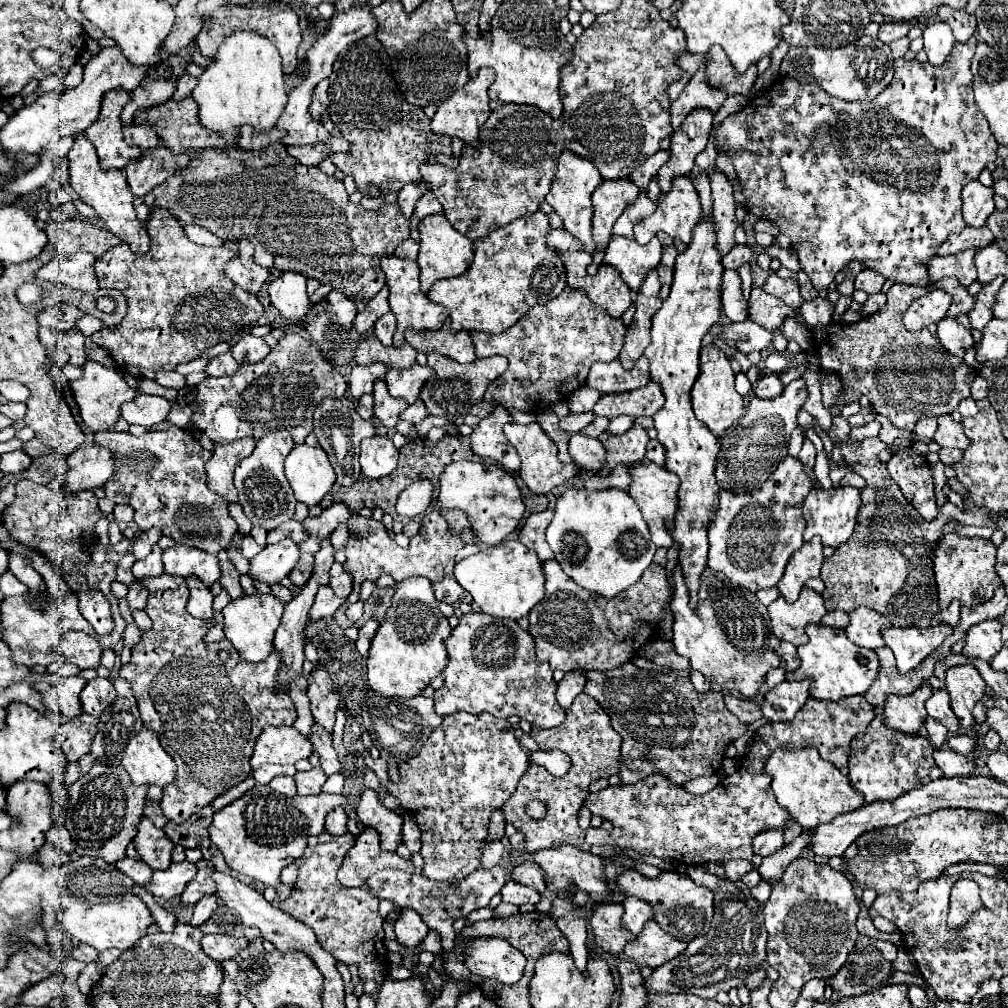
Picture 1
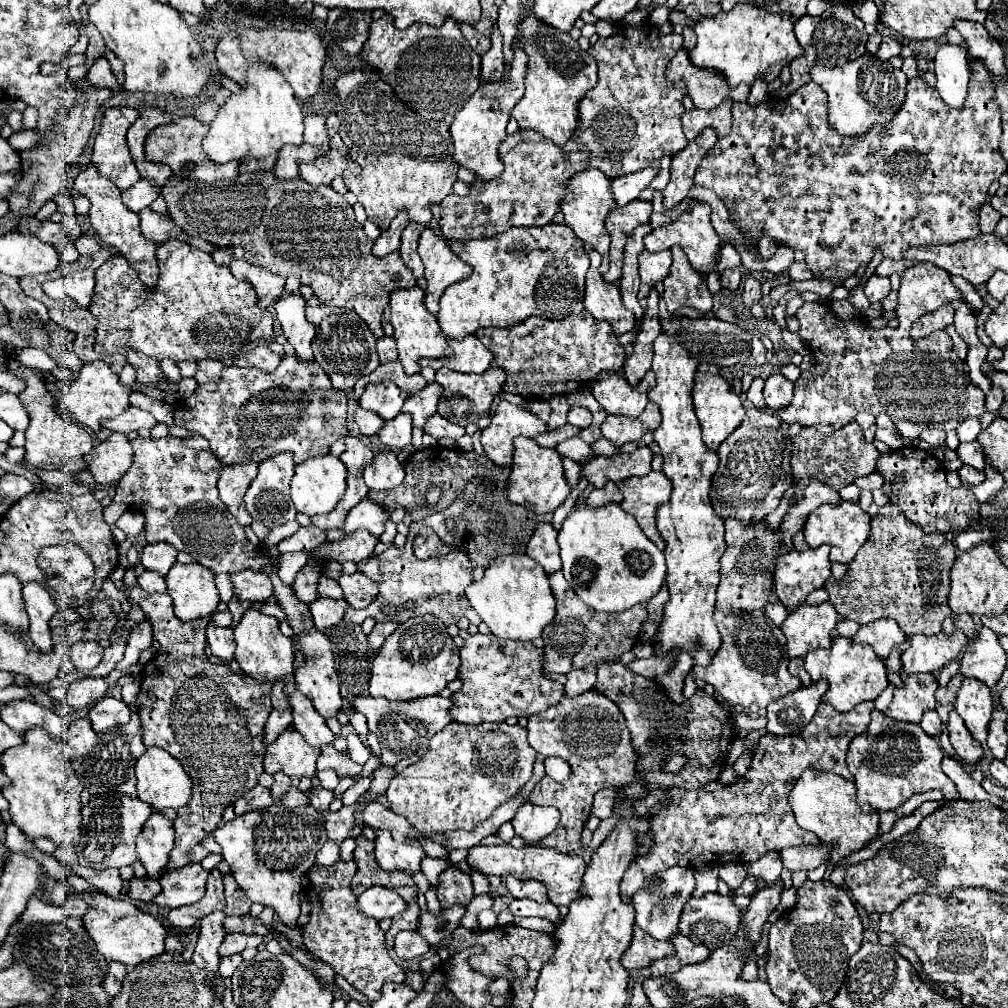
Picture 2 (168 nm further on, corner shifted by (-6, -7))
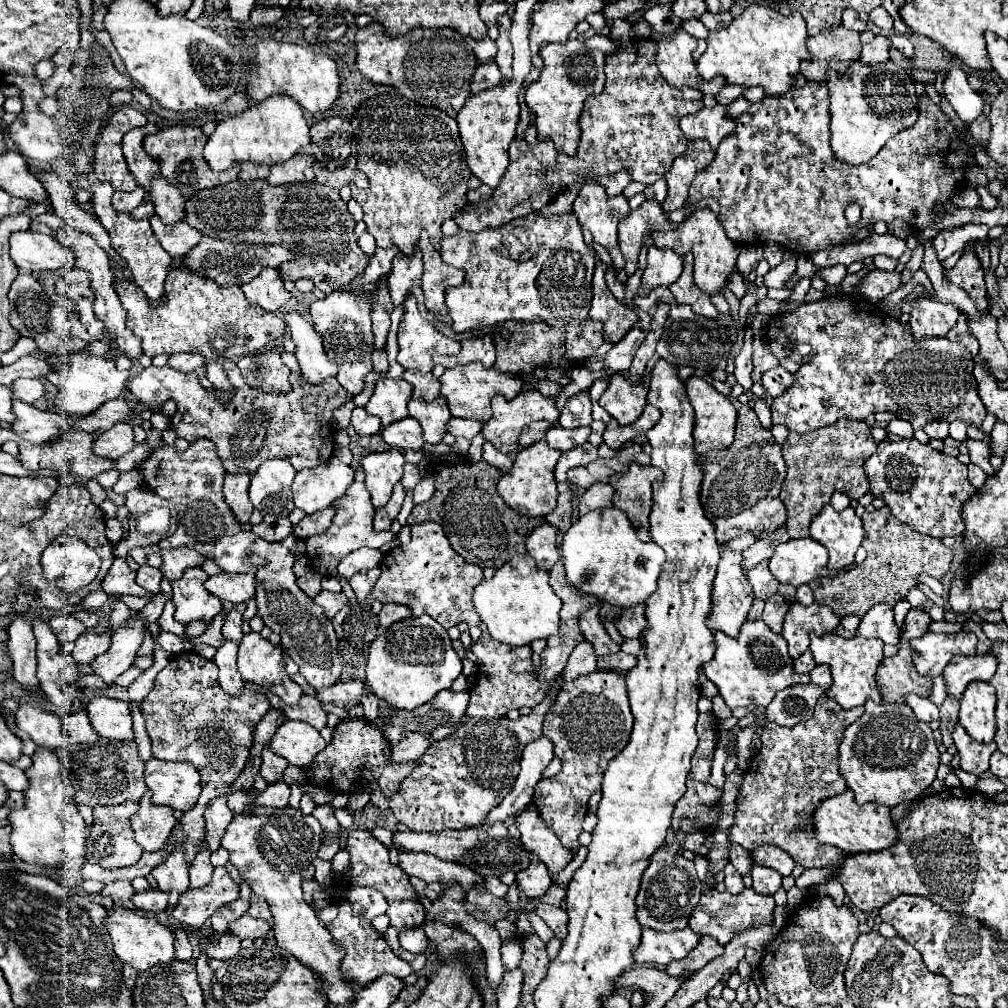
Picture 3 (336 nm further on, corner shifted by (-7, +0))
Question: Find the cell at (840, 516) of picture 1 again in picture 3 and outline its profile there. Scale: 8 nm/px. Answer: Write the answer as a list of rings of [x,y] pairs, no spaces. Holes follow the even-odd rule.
[[[825,505],[811,521],[811,537],[829,549],[829,569],[839,569],[855,561],[855,551],[865,539],[865,527],[853,507],[835,511]]]

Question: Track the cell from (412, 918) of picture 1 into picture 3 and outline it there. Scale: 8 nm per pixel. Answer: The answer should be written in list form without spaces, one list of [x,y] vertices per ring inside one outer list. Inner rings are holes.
[[[423,927],[405,929],[403,933],[399,933],[399,941],[401,941],[401,947],[411,953],[425,953],[425,949],[429,947],[429,939],[427,939]]]

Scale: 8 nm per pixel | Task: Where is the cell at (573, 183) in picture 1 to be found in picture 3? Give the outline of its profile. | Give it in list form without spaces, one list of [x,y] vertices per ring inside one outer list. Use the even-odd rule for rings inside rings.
[[[585,183],[573,203],[573,213],[581,227],[591,231],[593,241],[603,245],[609,251],[615,267],[621,269],[625,259],[617,245],[617,225],[619,219],[629,215],[629,211],[631,209],[625,197],[607,197],[599,183]]]

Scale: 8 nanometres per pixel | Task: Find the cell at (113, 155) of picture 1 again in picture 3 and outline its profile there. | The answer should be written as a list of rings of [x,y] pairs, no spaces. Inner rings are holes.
[[[131,105],[121,107],[101,129],[95,145],[93,171],[99,181],[109,181],[117,191],[133,191],[137,187],[135,177],[131,177],[127,163],[123,161],[121,139],[129,129],[139,127],[141,123],[147,123],[147,117],[141,111]]]

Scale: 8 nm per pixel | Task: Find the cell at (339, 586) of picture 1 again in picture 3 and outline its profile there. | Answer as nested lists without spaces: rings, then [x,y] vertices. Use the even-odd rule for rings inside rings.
[[[375,567],[375,569],[363,569],[363,571],[355,573],[355,575],[349,579],[349,585],[351,585],[351,589],[355,591],[359,603],[365,601],[365,597],[367,597],[369,591],[373,589],[375,581],[379,579],[379,575],[381,575],[381,569]]]

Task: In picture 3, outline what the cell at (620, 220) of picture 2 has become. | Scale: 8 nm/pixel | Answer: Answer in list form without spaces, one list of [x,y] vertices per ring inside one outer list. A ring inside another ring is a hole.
[[[645,201],[639,209],[633,209],[621,223],[619,223],[619,247],[625,257],[625,273],[633,275],[637,269],[637,255],[641,249],[641,237],[647,229],[653,231],[667,231],[675,229],[669,223],[667,213],[663,213],[657,201]]]

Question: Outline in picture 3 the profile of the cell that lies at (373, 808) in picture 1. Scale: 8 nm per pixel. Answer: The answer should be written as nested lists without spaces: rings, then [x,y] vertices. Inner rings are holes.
[[[399,853],[399,867],[407,873],[407,875],[415,875],[427,883],[441,883],[441,885],[451,885],[453,881],[457,881],[465,891],[469,891],[473,885],[483,885],[483,877],[477,875],[475,871],[467,869],[465,865],[455,865],[453,861],[443,861],[431,853]]]

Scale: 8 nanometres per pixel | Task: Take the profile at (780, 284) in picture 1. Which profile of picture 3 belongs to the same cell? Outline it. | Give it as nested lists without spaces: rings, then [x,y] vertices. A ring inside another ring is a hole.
[[[823,297],[815,303],[803,303],[799,309],[785,315],[777,315],[767,329],[767,337],[775,337],[781,345],[789,341],[805,341],[813,347],[813,359],[795,373],[795,385],[771,403],[773,425],[787,425],[791,431],[807,433],[833,425],[841,417],[863,421],[867,415],[877,411],[891,411],[921,429],[929,421],[953,421],[961,419],[969,425],[979,427],[987,415],[983,403],[979,401],[979,391],[973,377],[973,355],[963,347],[961,341],[951,341],[947,337],[915,341],[907,323],[901,323],[887,313],[879,313],[875,303],[851,297]]]

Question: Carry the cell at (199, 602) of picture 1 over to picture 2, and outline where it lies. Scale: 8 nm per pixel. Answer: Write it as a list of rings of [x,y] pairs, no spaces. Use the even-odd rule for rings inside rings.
[[[208,622],[206,636],[208,636],[208,646],[210,646],[212,654],[218,656],[224,664],[230,664],[234,660],[234,650],[236,650],[232,628],[220,628],[220,626],[214,626],[212,622]]]

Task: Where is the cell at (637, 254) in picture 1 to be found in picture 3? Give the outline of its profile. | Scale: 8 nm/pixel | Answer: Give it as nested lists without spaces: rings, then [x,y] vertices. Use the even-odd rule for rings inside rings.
[[[649,245],[647,267],[641,279],[641,291],[649,293],[657,285],[669,287],[679,279],[681,269],[683,269],[683,263],[677,253],[673,253],[671,249],[659,249],[655,245]]]

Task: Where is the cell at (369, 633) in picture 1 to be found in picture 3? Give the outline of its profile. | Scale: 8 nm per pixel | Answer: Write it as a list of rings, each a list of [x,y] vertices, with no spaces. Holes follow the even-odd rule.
[[[387,603],[383,605],[381,613],[379,613],[379,625],[381,627],[389,627],[395,621],[401,621],[405,617],[411,617],[411,609],[405,605],[395,605],[395,603]]]

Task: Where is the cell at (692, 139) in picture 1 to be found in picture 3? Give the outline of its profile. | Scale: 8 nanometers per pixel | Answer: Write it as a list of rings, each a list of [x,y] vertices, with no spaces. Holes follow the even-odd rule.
[[[689,141],[687,151],[665,173],[665,181],[669,187],[667,199],[663,201],[665,213],[677,211],[685,205],[695,173],[705,169],[711,163],[713,155],[715,151],[711,149],[711,145],[707,145],[707,141]]]

